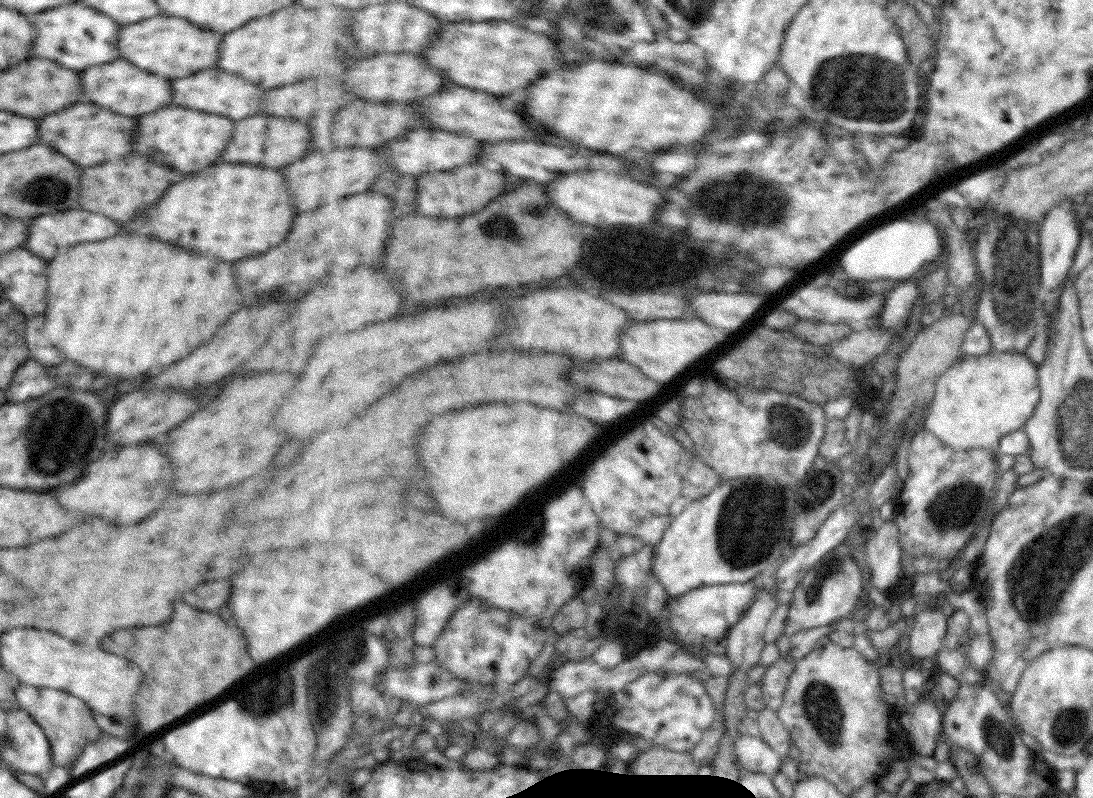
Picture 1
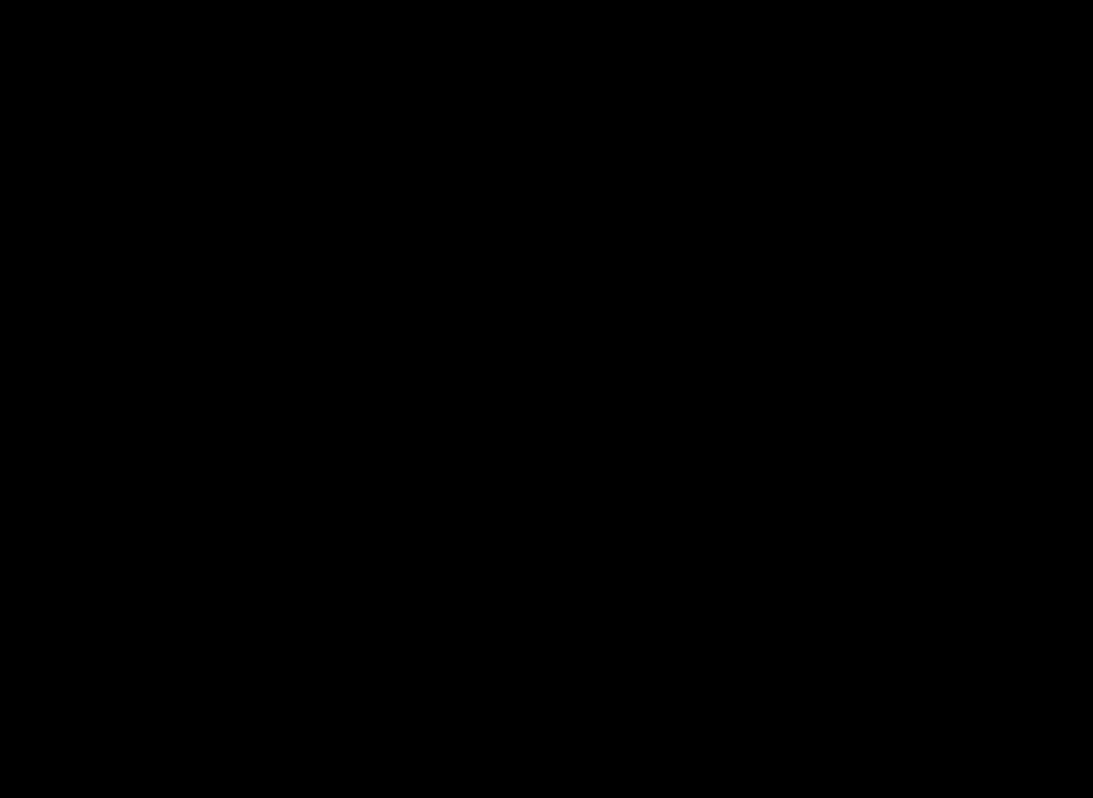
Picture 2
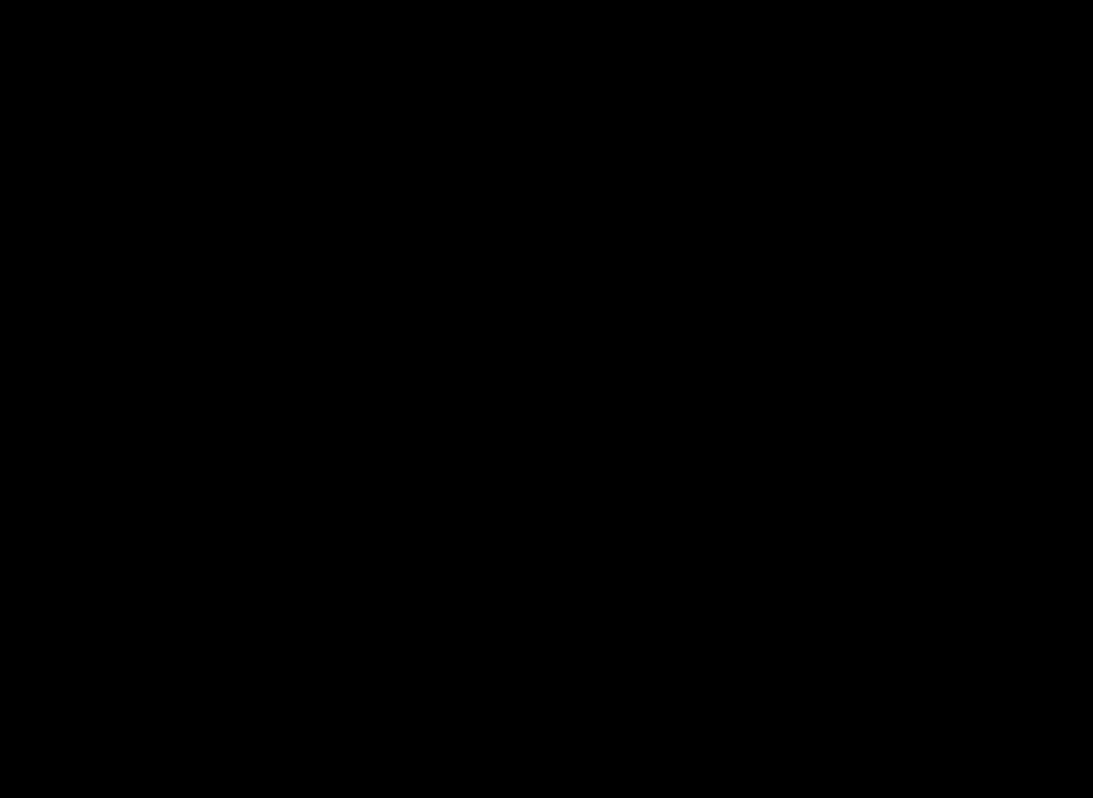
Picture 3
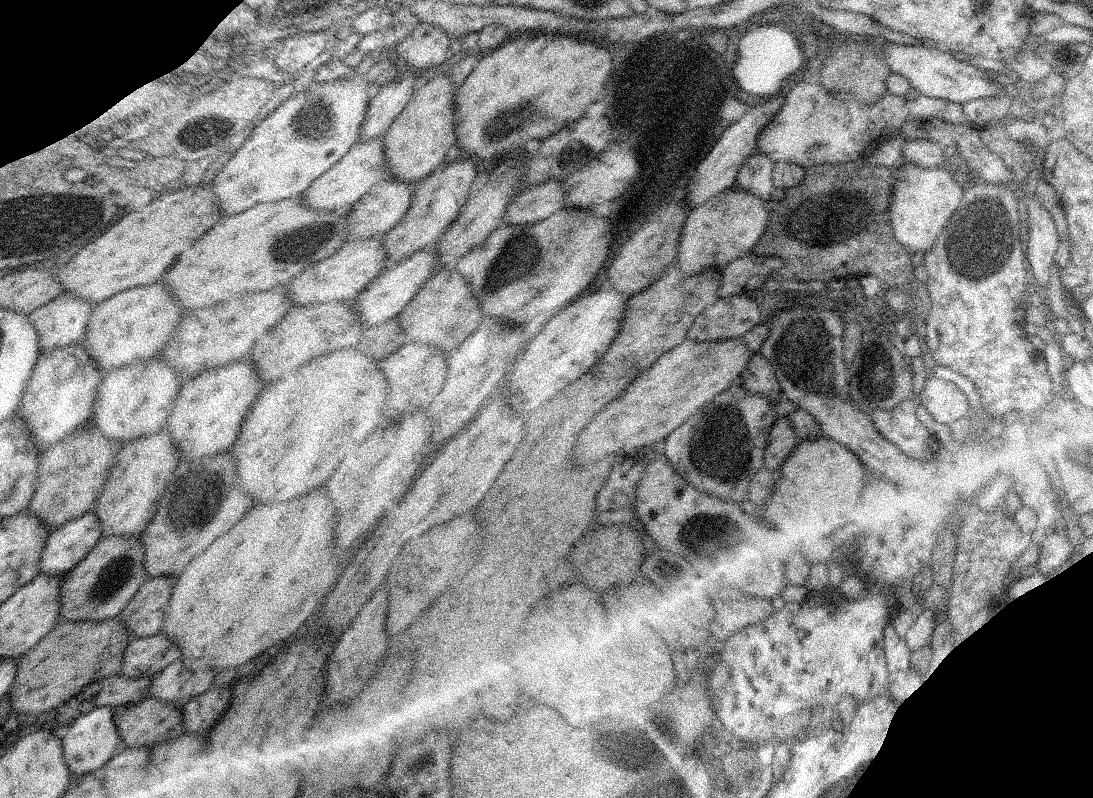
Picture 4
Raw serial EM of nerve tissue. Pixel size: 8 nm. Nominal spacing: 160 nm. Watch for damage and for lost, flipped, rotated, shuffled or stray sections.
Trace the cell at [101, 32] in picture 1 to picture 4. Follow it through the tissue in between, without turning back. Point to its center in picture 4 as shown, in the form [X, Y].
[64, 388]

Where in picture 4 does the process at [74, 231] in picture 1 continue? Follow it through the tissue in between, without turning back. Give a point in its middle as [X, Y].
[145, 611]

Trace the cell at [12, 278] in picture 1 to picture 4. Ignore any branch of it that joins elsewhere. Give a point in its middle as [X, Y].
[150, 655]

